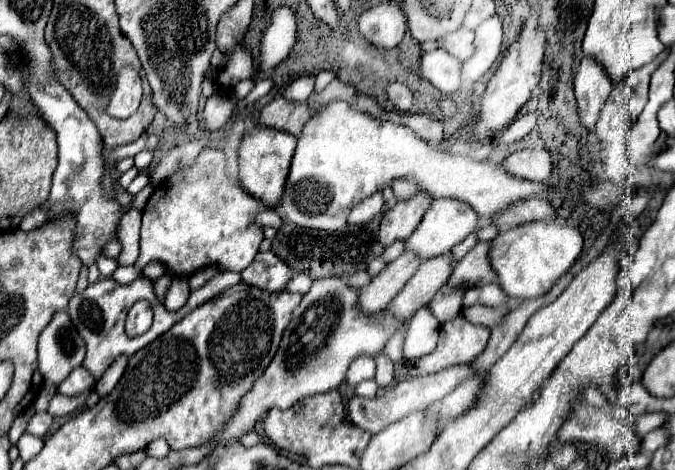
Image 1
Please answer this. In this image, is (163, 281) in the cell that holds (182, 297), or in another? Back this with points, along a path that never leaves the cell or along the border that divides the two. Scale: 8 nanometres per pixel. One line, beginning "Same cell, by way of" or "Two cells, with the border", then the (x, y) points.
Two cells, with the border (163, 303), (168, 293), (168, 289), (172, 284), (173, 278)

